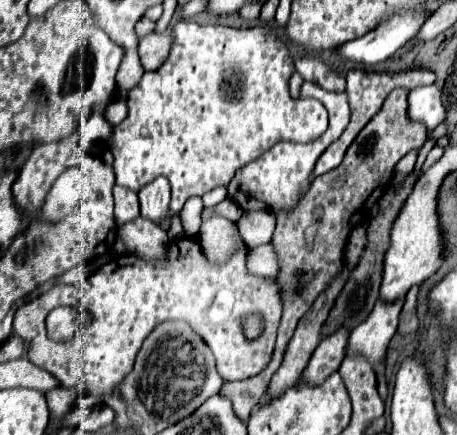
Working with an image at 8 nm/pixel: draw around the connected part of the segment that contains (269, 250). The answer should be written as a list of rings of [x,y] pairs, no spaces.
[[[271,243],[250,249],[247,255],[248,272],[265,278],[276,278],[279,264]]]

